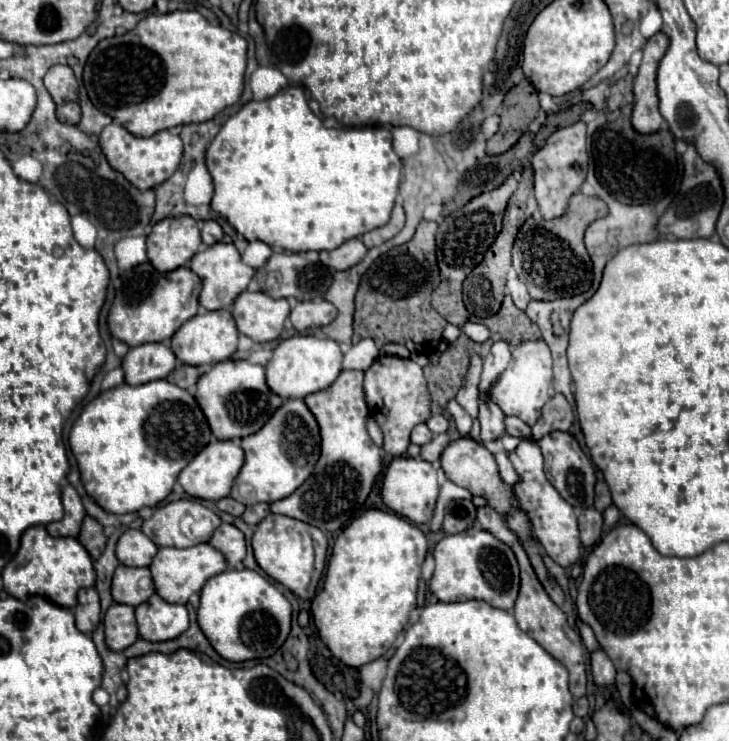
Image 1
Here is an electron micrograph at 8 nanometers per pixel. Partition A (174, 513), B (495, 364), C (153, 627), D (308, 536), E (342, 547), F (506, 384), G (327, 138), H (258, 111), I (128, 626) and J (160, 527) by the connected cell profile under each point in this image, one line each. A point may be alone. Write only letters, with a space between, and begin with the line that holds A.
A J
B
C
D
E
F
G H
I

